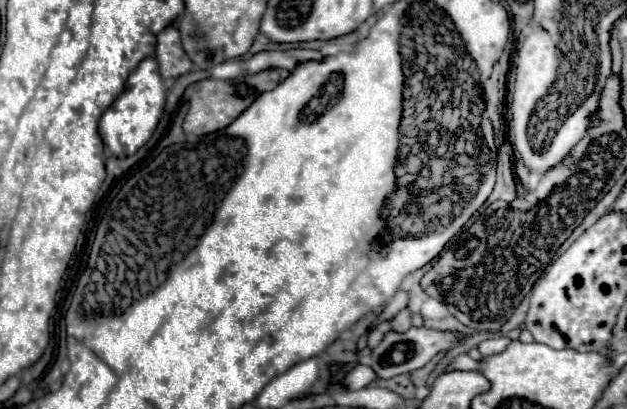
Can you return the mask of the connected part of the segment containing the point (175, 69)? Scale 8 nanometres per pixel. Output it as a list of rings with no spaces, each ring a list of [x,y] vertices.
[[[169,26],[165,32],[157,34],[157,52],[155,58],[161,68],[161,76],[167,78],[179,78],[187,74],[193,68],[193,62],[189,56],[185,56],[185,50],[181,48],[181,38],[177,28]]]

